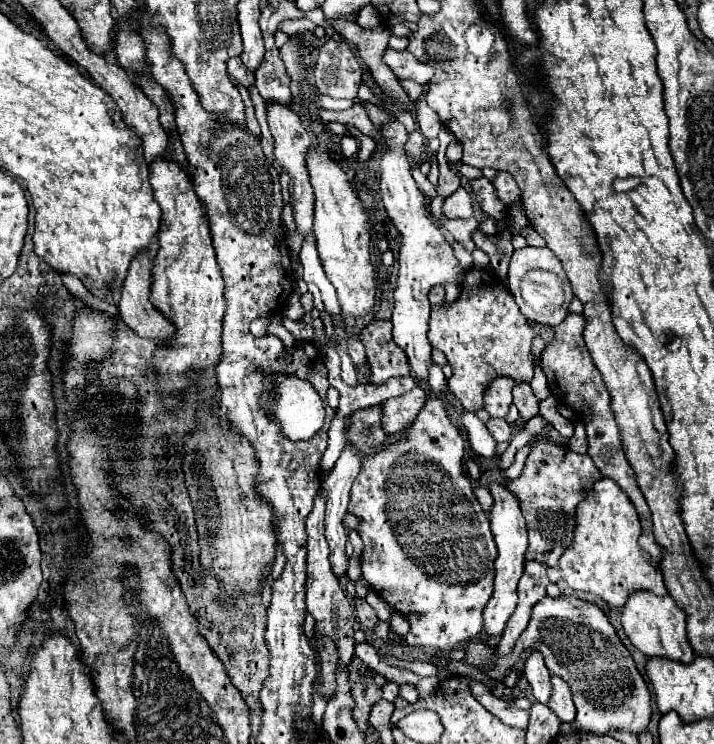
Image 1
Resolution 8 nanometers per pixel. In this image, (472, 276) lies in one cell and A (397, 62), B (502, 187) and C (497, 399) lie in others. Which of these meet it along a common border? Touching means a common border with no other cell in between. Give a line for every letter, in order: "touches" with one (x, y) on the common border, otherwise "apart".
A: apart
B: apart
C: touches (490, 385)

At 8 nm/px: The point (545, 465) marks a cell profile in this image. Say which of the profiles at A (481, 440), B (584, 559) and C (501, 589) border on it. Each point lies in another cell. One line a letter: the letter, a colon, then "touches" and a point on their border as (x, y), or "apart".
A: apart
B: touches (576, 522)
C: touches (524, 520)

